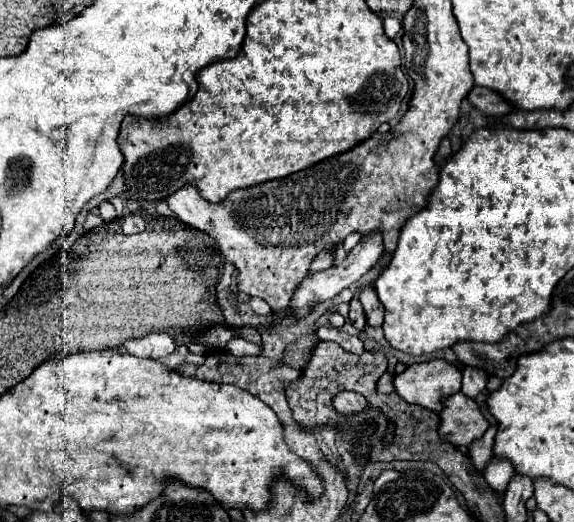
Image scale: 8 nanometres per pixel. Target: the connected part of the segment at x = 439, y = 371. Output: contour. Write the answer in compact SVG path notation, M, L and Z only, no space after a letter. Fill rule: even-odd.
M435 358L409 366L405 372L395 376L393 384L395 392L403 400L441 412L443 398L461 390L461 370L441 358Z

